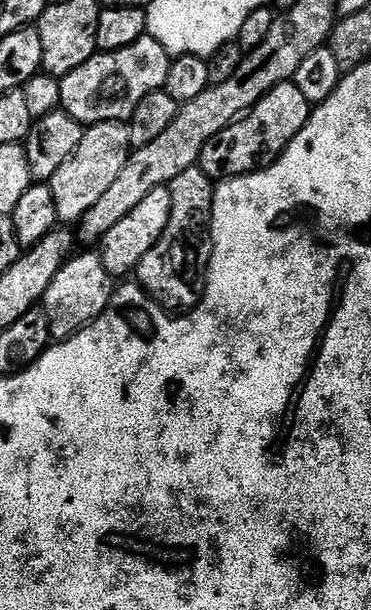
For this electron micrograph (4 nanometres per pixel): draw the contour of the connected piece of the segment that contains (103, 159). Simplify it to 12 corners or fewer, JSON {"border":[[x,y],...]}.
{"border":[[125,123],[87,127],[50,183],[57,219],[79,223],[118,180]]}

